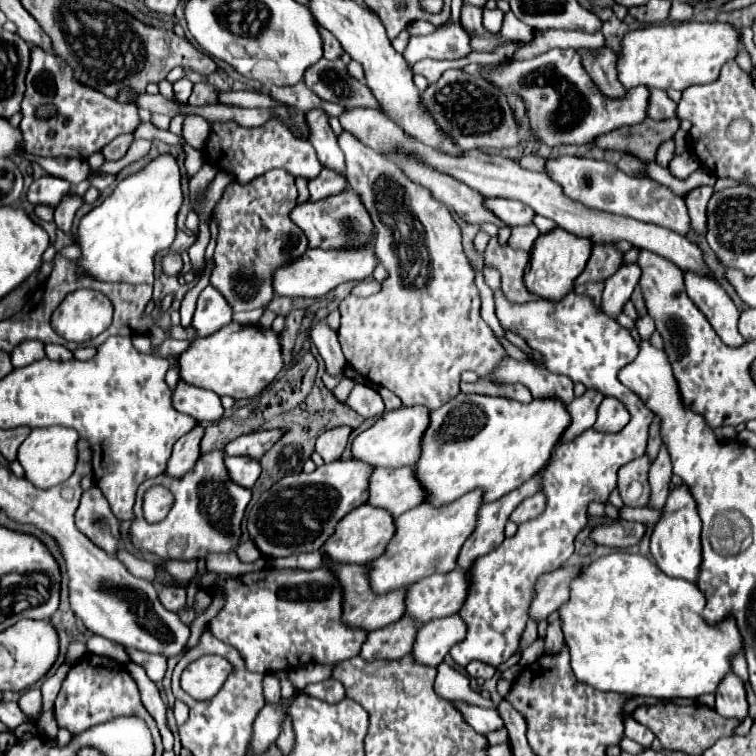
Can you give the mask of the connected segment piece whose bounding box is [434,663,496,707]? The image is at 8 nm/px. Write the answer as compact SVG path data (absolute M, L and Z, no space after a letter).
M448 663L438 665L438 675L434 683L434 691L448 701L462 701L470 705L480 705L480 707L496 707L490 699L484 699L476 689L470 687L470 681L466 675L450 667Z

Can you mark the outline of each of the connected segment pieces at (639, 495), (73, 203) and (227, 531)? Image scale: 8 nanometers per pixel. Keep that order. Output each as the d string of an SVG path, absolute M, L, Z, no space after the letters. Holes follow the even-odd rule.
M646 455L626 463L626 467L620 467L618 489L620 489L620 497L624 505L646 507L648 495L650 495L648 469L650 469L650 461Z
M76 193L66 195L66 199L62 199L62 203L58 203L56 213L54 213L54 221L56 221L58 229L70 231L72 219L74 219L76 211L78 211L82 205L84 205L84 197L82 197L82 195L76 195Z
M210 451L202 455L194 465L194 469L180 479L158 475L156 479L144 481L136 493L136 505L134 505L136 517L130 527L132 543L138 549L150 551L164 561L192 559L198 555L204 559L204 555L208 553L234 549L240 539L240 523L244 517L244 509L250 501L250 489L244 489L230 481L222 459L224 459L222 451ZM154 485L162 485L170 489L174 495L174 505L166 515L166 519L158 523L148 523L142 515L142 499L144 499L144 493Z

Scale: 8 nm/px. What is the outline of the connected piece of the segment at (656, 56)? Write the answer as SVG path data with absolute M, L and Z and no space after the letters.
M658 23L644 29L626 33L620 47L618 59L618 79L630 89L636 85L656 87L656 89L678 89L684 91L690 85L714 83L720 75L720 69L730 59L736 59L738 49L742 47L740 31L730 23Z

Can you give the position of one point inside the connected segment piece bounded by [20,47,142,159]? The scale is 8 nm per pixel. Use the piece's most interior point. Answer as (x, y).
(85, 120)

